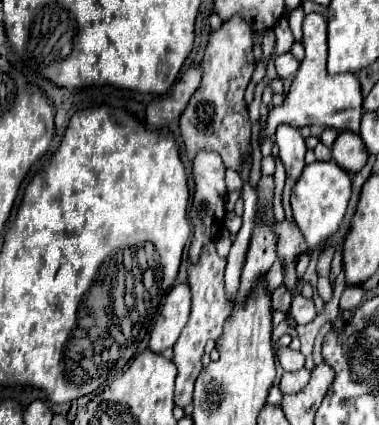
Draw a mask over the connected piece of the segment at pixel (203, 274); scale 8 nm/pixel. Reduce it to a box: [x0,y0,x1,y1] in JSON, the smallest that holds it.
[174,243,232,407]

